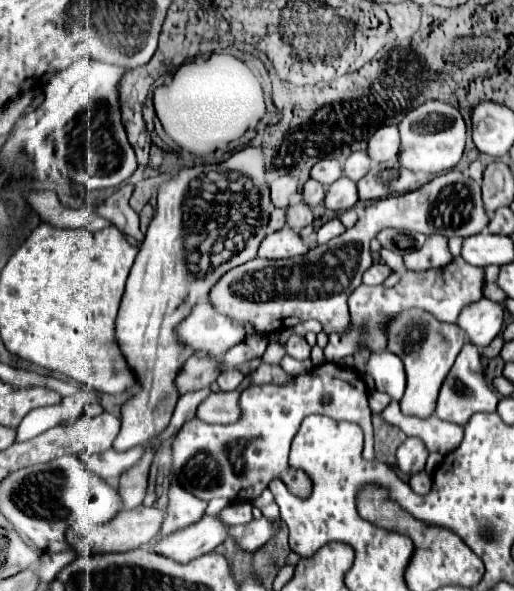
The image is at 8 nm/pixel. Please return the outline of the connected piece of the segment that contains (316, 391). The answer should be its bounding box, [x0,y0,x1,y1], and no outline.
[173,362,373,500]

